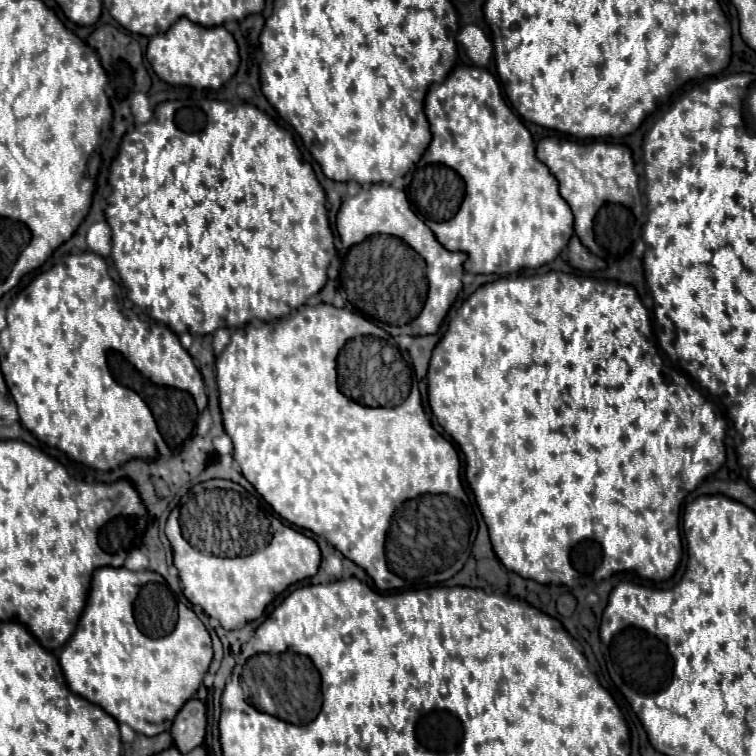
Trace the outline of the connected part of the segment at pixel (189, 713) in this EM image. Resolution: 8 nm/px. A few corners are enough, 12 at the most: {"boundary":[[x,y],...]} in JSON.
{"boundary":[[187,701],[171,725],[181,753],[205,737],[205,705]]}

